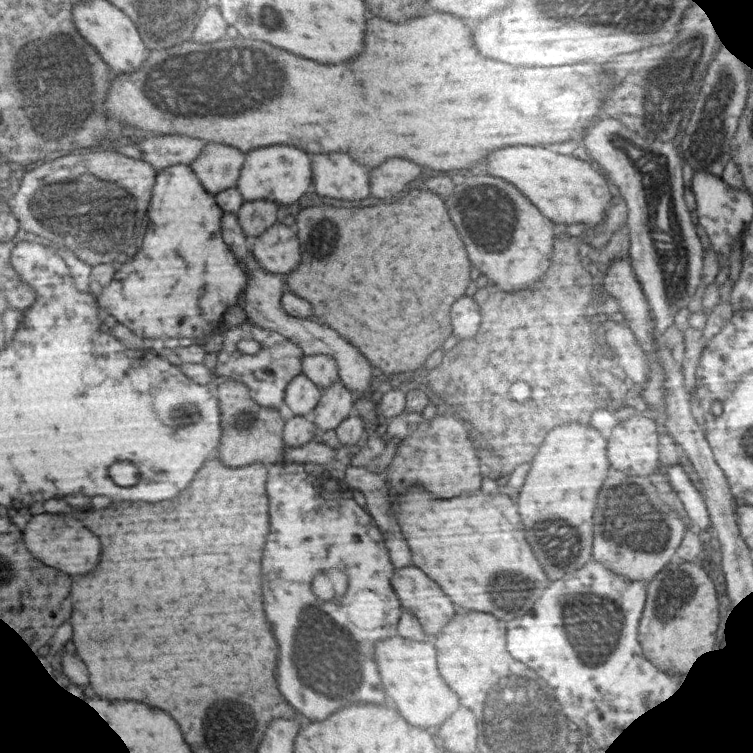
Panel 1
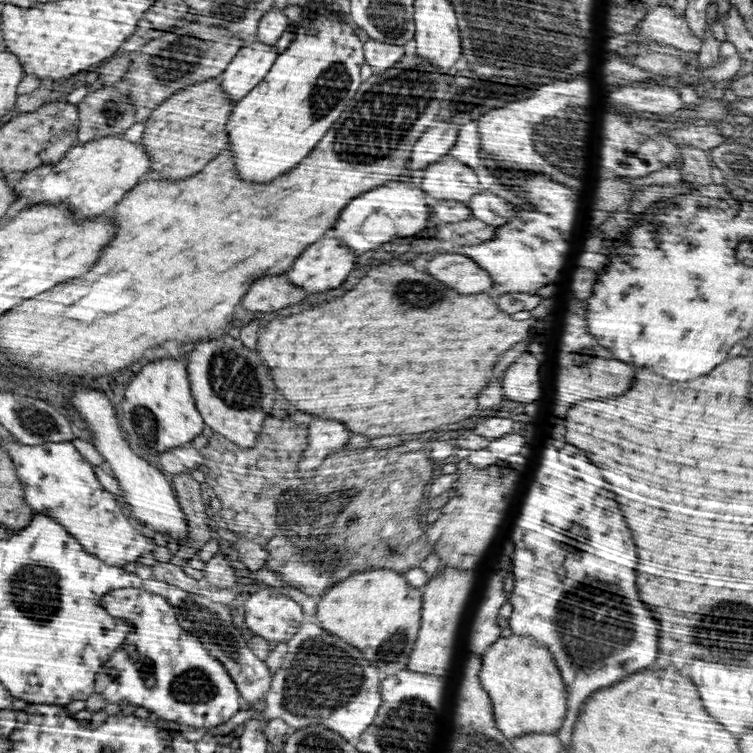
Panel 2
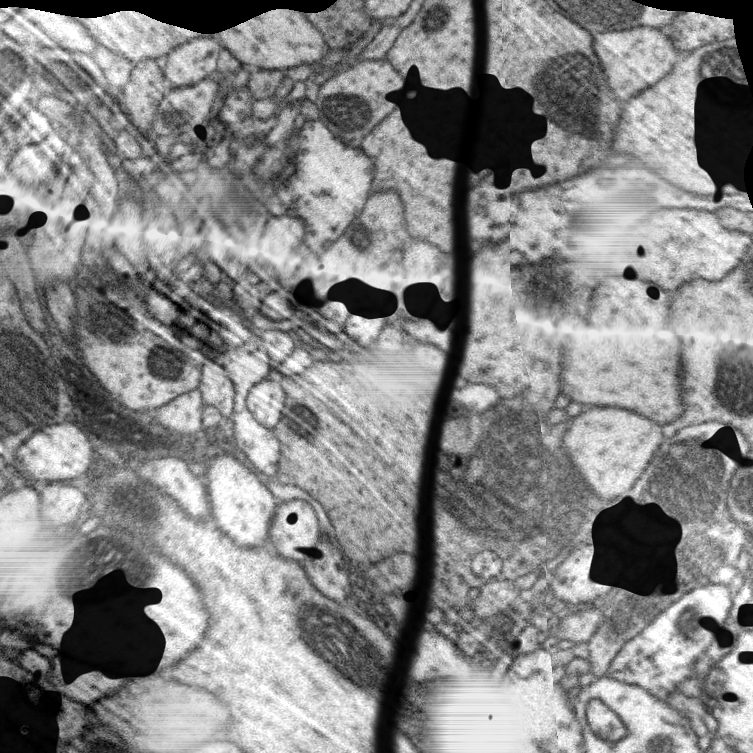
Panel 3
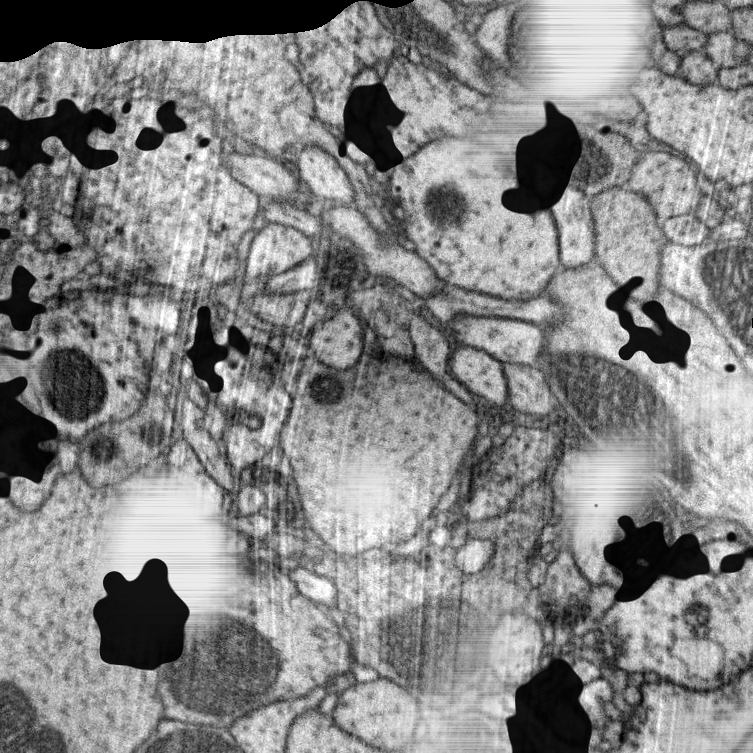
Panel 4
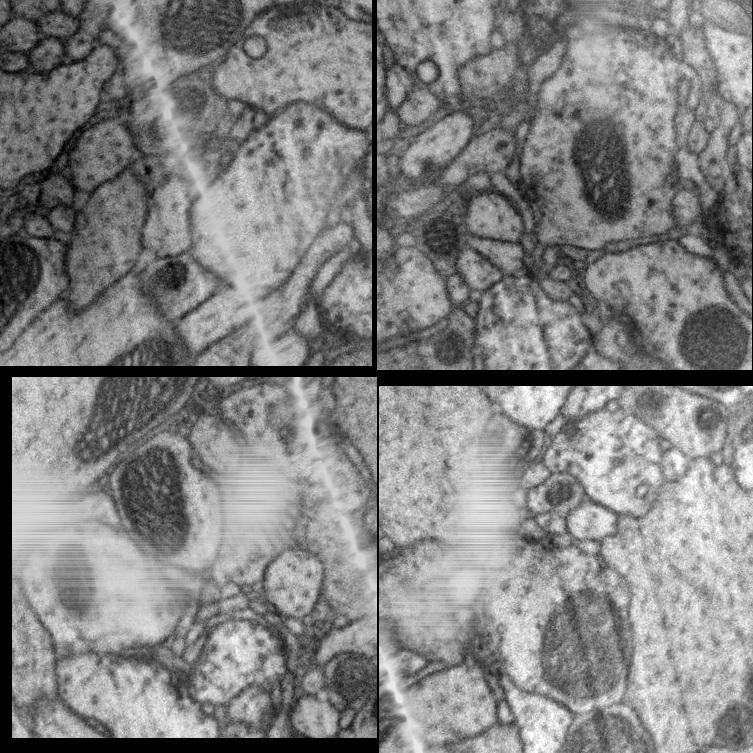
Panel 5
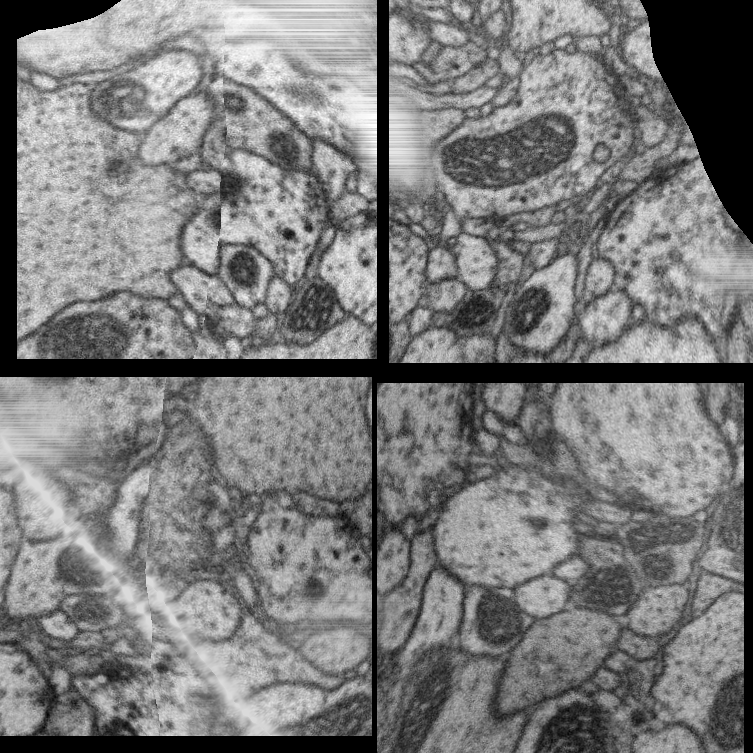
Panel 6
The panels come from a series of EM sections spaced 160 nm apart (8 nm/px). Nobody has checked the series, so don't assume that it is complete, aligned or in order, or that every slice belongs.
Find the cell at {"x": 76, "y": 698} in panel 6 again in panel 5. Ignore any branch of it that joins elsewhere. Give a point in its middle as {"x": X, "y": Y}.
{"x": 253, "y": 705}

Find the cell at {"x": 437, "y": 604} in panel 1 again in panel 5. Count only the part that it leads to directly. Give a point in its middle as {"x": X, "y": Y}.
{"x": 543, "y": 723}

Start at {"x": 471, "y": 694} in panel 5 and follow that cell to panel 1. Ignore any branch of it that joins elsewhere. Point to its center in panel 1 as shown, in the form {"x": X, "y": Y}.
{"x": 556, "y": 507}

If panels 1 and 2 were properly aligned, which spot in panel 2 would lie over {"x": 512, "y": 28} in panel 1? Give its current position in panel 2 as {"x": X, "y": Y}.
{"x": 111, "y": 216}

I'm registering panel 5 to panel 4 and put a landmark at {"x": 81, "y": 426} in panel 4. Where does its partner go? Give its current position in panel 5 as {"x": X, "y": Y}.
{"x": 700, "y": 393}

